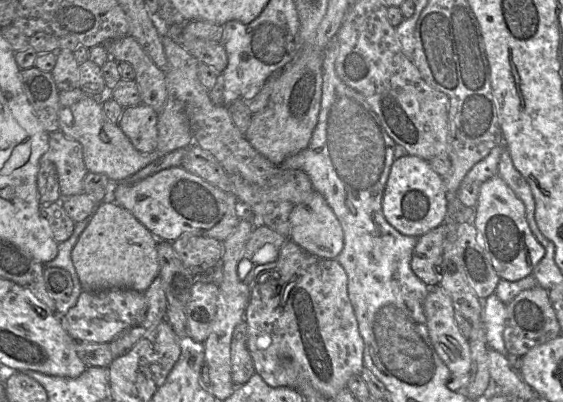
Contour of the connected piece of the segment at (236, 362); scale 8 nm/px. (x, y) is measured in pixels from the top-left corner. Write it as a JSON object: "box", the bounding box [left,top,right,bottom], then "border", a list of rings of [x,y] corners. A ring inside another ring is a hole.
{"box":[231,319,256,386],"border":[[[245,319],[235,328],[231,343],[231,370],[235,386],[249,381],[256,372],[248,350],[248,329]]]}

